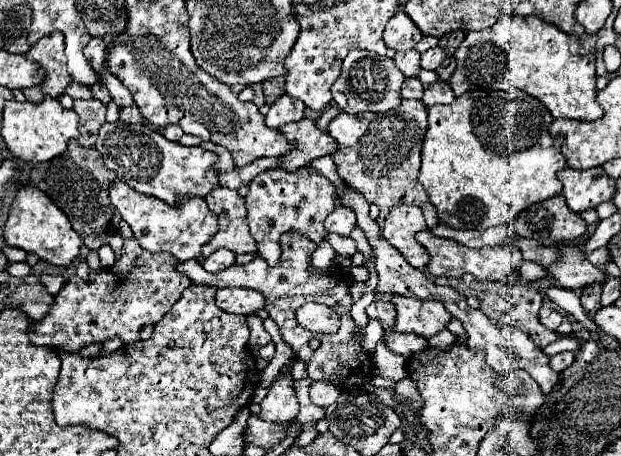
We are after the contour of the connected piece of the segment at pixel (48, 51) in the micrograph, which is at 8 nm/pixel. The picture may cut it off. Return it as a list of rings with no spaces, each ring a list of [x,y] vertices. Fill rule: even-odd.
[[[53,32],[45,38],[39,40],[39,44],[31,46],[29,54],[25,54],[29,60],[39,62],[47,76],[45,82],[41,86],[33,86],[33,88],[25,88],[23,94],[29,102],[41,102],[45,96],[51,98],[59,98],[67,84],[71,82],[71,76],[67,72],[67,58],[65,58],[65,44],[63,44],[63,34],[61,32]]]

